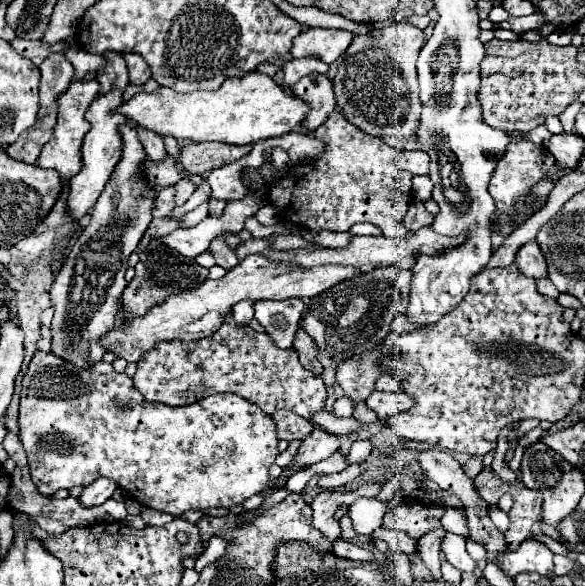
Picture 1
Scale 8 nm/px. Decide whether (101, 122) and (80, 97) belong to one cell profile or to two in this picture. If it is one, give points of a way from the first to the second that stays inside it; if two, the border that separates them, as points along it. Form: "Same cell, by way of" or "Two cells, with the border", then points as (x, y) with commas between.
Two cells, with the border (78, 172), (79, 169), (82, 169), (81, 147), (83, 139), (91, 128), (91, 124), (86, 120), (85, 115), (89, 105), (102, 91)

